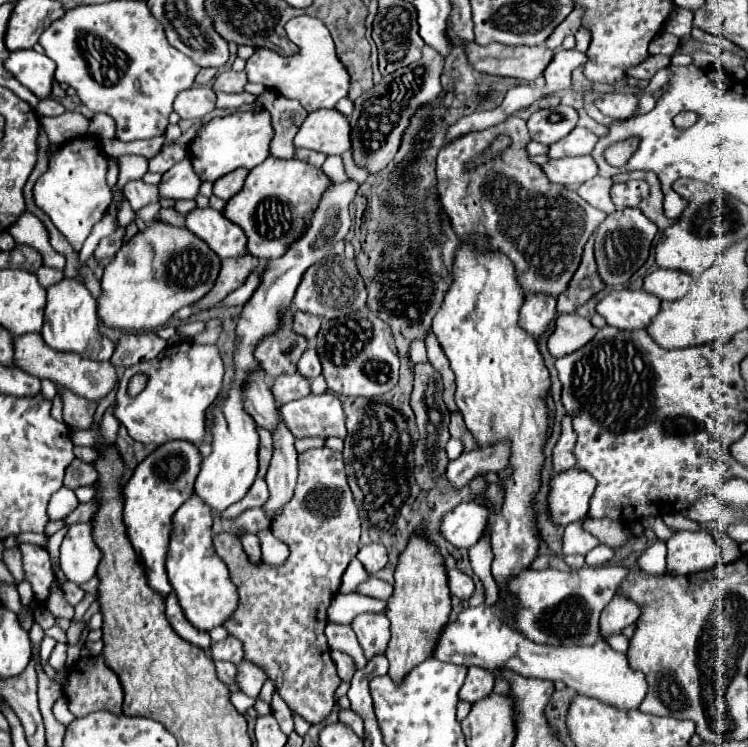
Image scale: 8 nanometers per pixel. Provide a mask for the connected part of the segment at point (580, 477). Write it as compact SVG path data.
M566 470L552 476L548 492L550 518L558 526L568 526L586 518L588 502L594 494L596 480L582 470Z

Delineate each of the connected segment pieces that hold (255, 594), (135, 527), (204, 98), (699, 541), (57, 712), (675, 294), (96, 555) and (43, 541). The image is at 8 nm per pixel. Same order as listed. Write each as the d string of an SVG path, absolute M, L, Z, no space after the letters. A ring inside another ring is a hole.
M328 448L308 450L298 456L298 470L300 474L294 496L272 526L272 534L290 546L290 556L282 566L254 566L246 558L246 552L234 534L216 534L214 548L216 554L226 562L230 580L238 588L240 596L238 610L222 626L228 630L228 634L236 636L244 644L244 660L254 662L254 666L262 666L262 670L266 670L268 680L272 680L276 692L294 714L304 718L308 724L322 724L334 710L334 692L342 682L336 674L336 666L330 658L330 648L324 636L324 628L328 624L326 608L340 588L344 570L360 550L360 518L346 480L342 452Z
M182 440L166 442L166 444L158 446L148 458L144 458L136 466L132 478L128 480L128 484L122 490L122 494L124 494L124 516L122 518L124 518L126 534L136 550L136 554L142 558L144 566L146 566L146 576L148 576L150 588L164 598L172 590L168 576L166 576L166 568L164 568L172 516L194 492L194 480L196 480L198 472L200 472L200 452L194 444L182 442ZM166 458L180 460L180 466L166 466Z
M192 86L190 90L184 90L174 100L174 110L180 114L180 118L186 120L202 120L208 112L214 110L216 94L208 86Z
M676 530L666 540L668 546L668 574L694 574L720 564L720 548L708 530Z
M64 696L56 700L56 704L54 704L54 716L56 716L58 722L62 722L62 724L66 724L66 726L74 720L74 714L68 710L68 702L66 702Z
M658 268L644 278L644 290L660 300L678 300L688 292L690 280L692 278L680 270Z
M72 524L60 546L60 568L74 584L88 582L98 568L102 554L92 538L90 524Z
M26 532L16 535L16 540L18 544L30 543L34 545L39 545L46 549L48 538L45 534L37 534L32 532Z

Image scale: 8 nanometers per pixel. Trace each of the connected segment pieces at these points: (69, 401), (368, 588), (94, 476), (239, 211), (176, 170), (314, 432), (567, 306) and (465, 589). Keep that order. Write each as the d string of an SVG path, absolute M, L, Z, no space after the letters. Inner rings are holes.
M56 384L56 392L62 398L62 412L64 412L64 422L68 430L86 430L92 426L92 414L96 410L96 404L90 400L84 400L82 396L66 390L62 384Z
M370 576L366 582L362 582L358 588L356 588L358 594L362 596L370 596L370 598L384 598L388 600L390 594L392 594L392 584L384 582L384 580L378 580L374 576Z
M74 460L68 468L66 468L66 476L64 476L64 486L68 486L70 490L78 488L78 486L88 486L94 484L98 480L98 470L92 464L86 464L82 460Z
M266 158L260 166L250 170L244 188L226 202L224 216L240 226L248 238L248 252L260 260L278 258L286 248L304 234L310 224L310 216L316 210L322 192L330 180L318 168L312 168L300 160L276 160Z
M186 156L182 162L178 162L172 170L168 170L162 176L160 198L172 198L172 200L194 200L200 192L200 178L194 174L190 158Z
M308 394L280 408L282 420L294 438L346 438L346 416L336 394Z
M594 234L584 246L582 262L570 280L570 286L558 296L558 312L576 312L584 302L588 302L606 284L598 278L598 266L594 262Z
M448 570L448 584L450 584L450 592L462 600L470 598L476 590L472 578L460 570Z

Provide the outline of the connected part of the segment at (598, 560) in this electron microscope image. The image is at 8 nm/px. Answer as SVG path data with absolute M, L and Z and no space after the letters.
M600 544L600 546L592 548L592 550L586 554L586 564L588 564L588 566L600 566L600 564L604 564L604 562L612 560L613 557L613 549L608 548L608 546L604 546L604 544Z

